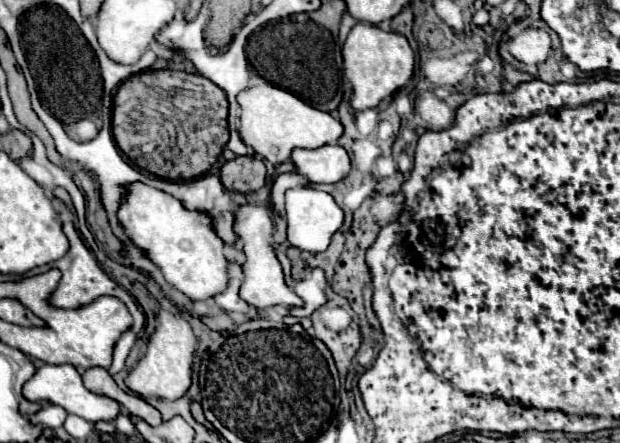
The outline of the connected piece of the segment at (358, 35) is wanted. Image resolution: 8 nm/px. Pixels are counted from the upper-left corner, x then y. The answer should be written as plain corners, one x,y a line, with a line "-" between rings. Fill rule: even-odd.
357,23
349,31
343,45
343,67
345,77
353,85
351,105
357,111
365,111
377,107
385,97
393,95
411,79
415,69
415,53
403,35
393,31
381,31
371,23

